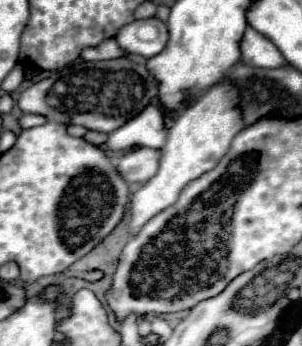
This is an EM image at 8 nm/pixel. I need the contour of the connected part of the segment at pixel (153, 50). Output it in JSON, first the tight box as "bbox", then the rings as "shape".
{"bbox":[114,18,168,58],"shape":[[[160,18],[134,20],[128,26],[122,26],[114,40],[132,54],[140,54],[144,58],[158,56],[168,42],[168,28]]]}

